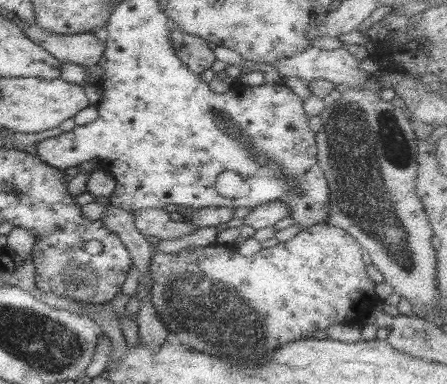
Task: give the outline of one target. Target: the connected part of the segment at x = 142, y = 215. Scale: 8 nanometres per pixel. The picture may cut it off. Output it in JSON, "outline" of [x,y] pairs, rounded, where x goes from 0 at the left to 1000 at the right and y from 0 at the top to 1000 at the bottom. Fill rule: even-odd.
{"outline":[[[322,544],[298,560],[304,599],[327,617],[349,617],[358,625],[376,620],[405,620],[438,602],[416,576],[394,578],[378,568],[378,555],[367,544]]]}

